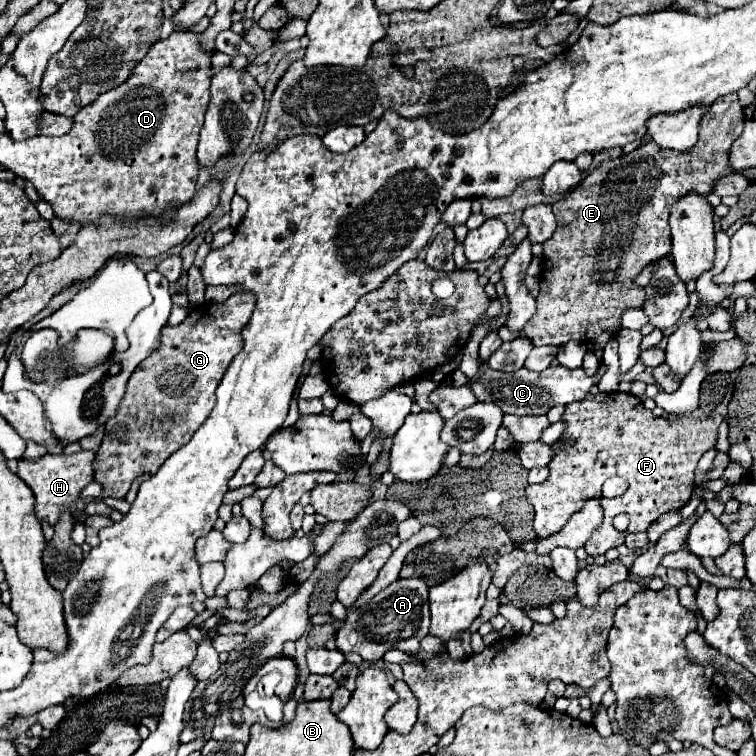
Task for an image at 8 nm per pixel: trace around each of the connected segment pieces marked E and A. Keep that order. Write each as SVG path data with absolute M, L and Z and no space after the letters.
M728 93L710 105L710 111L700 123L700 137L690 151L656 151L656 153L628 153L612 161L600 163L590 171L578 187L552 205L558 219L558 229L552 239L544 243L544 261L540 273L540 293L536 297L536 313L526 323L524 335L536 345L560 347L568 341L592 343L602 331L618 333L620 317L630 307L644 307L646 289L638 287L634 279L640 271L670 253L672 237L668 215L670 207L688 191L710 193L714 179L730 173L728 163L730 145L742 135L744 115L736 93Z
M408 577L398 579L372 597L362 607L350 611L346 621L336 633L336 647L338 651L358 653L364 661L374 663L384 657L388 649L400 649L404 653L416 651L420 647L420 639L428 635L430 627L430 609L428 609L428 585L424 579Z

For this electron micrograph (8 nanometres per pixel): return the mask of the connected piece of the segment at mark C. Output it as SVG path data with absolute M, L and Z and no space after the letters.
M550 365L544 371L520 369L516 373L502 373L490 367L480 369L480 379L476 383L468 381L478 401L496 403L504 413L510 415L546 415L554 405L568 405L572 401L582 401L594 385L594 377L586 377L584 369L568 369L562 365Z

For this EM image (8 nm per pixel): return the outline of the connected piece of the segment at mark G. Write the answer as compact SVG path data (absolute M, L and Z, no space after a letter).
M250 291L236 293L228 297L228 301L224 303L200 305L198 309L192 309L190 315L180 325L176 327L166 325L162 329L160 347L148 359L144 359L132 373L126 395L120 403L120 411L116 417L112 417L106 423L104 431L106 435L94 459L94 479L106 487L106 499L108 497L124 499L136 477L144 473L154 475L162 467L162 463L180 447L184 447L190 441L190 437L196 433L196 429L206 421L216 403L214 391L218 383L222 381L230 361L242 351L244 341L240 331L248 323L254 305L256 297Z

